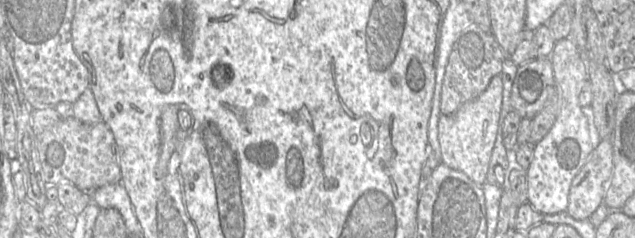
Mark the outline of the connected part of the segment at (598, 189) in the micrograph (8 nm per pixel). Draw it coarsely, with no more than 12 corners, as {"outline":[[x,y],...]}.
{"outline":[[611,138],[601,139],[571,182],[566,212],[588,219],[612,174]]}

